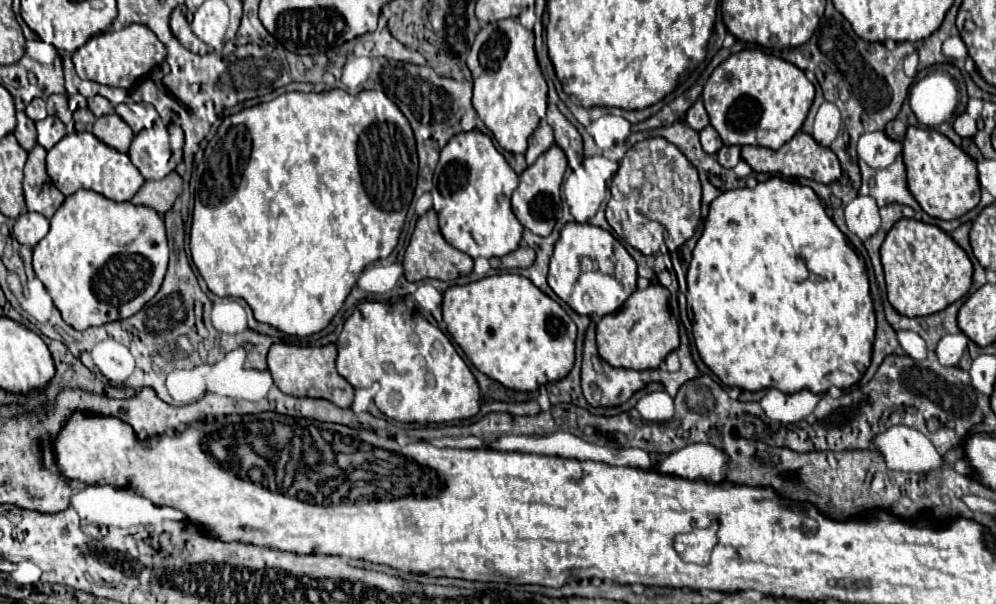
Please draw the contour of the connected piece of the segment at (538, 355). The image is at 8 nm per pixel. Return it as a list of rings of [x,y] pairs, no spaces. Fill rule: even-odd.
[[[506,272],[486,276],[464,286],[450,286],[444,294],[442,314],[446,314],[446,330],[464,350],[468,360],[482,374],[498,380],[506,388],[534,392],[538,390],[538,386],[560,380],[572,370],[576,324],[556,300],[546,296],[540,288],[534,288],[534,284],[526,280],[526,276]]]

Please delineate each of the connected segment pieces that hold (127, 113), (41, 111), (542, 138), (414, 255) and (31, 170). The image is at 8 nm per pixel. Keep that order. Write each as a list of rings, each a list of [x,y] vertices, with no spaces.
[[[125,103],[116,106],[116,114],[138,134],[144,128],[151,128],[158,118],[158,113],[150,103],[135,103],[133,106]]]
[[[42,98],[38,100],[32,100],[28,106],[26,106],[26,114],[36,122],[36,120],[42,120],[46,118],[46,102]]]
[[[540,120],[538,128],[534,130],[534,134],[528,140],[528,148],[526,148],[526,162],[534,164],[536,158],[546,152],[550,146],[554,144],[554,136],[552,136],[552,128],[548,126],[546,120]]]
[[[428,210],[424,216],[418,218],[416,222],[416,228],[412,232],[412,238],[410,238],[410,244],[406,248],[406,254],[404,254],[404,276],[408,282],[420,282],[420,280],[426,280],[426,278],[436,278],[436,280],[456,280],[460,276],[466,276],[472,272],[472,266],[474,266],[474,260],[456,250],[454,246],[450,246],[444,236],[440,234],[440,228],[438,228],[438,218],[436,218],[436,212],[434,210]]]
[[[34,146],[28,152],[28,162],[24,166],[24,196],[26,208],[30,212],[40,212],[46,218],[52,218],[64,202],[64,194],[54,186],[54,182],[46,174],[44,158],[46,150],[42,146]]]

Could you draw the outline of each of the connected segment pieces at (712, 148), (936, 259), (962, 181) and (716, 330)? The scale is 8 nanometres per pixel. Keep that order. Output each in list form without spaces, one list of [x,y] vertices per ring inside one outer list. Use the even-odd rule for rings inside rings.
[[[706,126],[706,128],[700,132],[700,142],[702,142],[704,152],[708,152],[708,154],[716,154],[716,152],[722,148],[722,140],[720,140],[718,132],[714,132],[712,126]]]
[[[902,218],[886,234],[880,248],[890,304],[904,316],[928,316],[944,310],[968,294],[972,286],[972,262],[942,228],[920,220]]]
[[[910,126],[904,136],[904,164],[908,170],[908,188],[926,214],[940,220],[954,220],[970,212],[980,202],[980,184],[976,160],[954,146],[944,134]]]
[[[772,176],[764,182],[758,182],[754,188],[736,188],[730,192],[724,192],[710,204],[710,212],[704,220],[702,236],[696,242],[696,248],[692,252],[692,262],[688,268],[688,318],[692,322],[694,342],[696,348],[704,360],[704,364],[726,384],[736,386],[740,390],[762,390],[762,388],[778,388],[784,394],[810,390],[816,394],[824,394],[830,386],[836,388],[848,388],[856,384],[866,368],[870,366],[874,342],[874,328],[876,328],[876,316],[872,308],[870,298],[870,286],[868,286],[868,274],[866,274],[866,262],[856,250],[850,246],[848,238],[840,232],[840,228],[834,224],[834,220],[826,214],[824,204],[816,196],[816,192],[808,186],[794,184],[788,180],[782,180],[778,176]]]

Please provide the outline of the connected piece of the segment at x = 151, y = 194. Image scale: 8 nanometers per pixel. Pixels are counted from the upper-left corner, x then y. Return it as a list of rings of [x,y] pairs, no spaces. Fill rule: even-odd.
[[[170,172],[166,180],[146,180],[132,198],[132,202],[154,208],[156,212],[164,214],[172,208],[180,190],[182,190],[182,178],[176,172]]]

